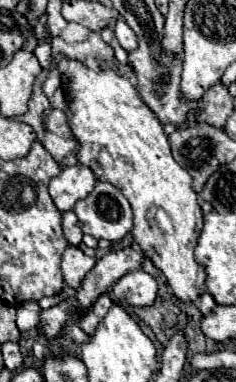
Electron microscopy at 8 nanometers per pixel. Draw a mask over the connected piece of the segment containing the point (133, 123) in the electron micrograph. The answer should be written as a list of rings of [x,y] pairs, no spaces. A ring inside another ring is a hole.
[[[69,60],[63,72],[69,100],[67,118],[79,142],[77,160],[89,166],[97,180],[105,180],[123,192],[133,208],[133,242],[163,272],[181,302],[197,302],[205,292],[205,270],[195,262],[193,250],[203,230],[203,212],[191,188],[189,172],[171,156],[161,122],[127,78],[111,70],[93,72],[77,60]],[[101,152],[113,158],[113,168],[101,166]]]

